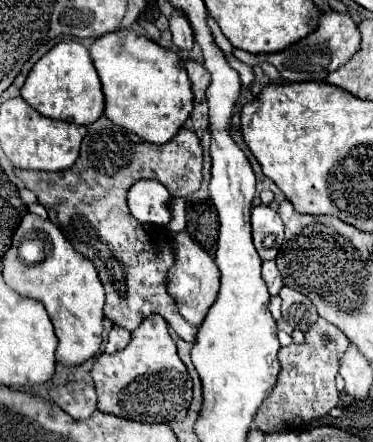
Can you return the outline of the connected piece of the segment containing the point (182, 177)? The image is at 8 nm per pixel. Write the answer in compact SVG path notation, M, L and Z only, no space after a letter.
M101 116L97 122L87 126L87 136L81 144L79 162L75 162L67 172L29 172L29 170L17 170L17 176L23 180L23 184L37 194L39 204L43 204L49 212L49 220L61 228L65 238L73 244L73 248L83 254L87 260L91 260L99 272L99 278L105 288L105 318L109 318L113 324L135 330L137 324L149 316L149 314L161 314L167 324L187 342L195 340L197 328L183 320L183 316L177 310L175 300L167 294L167 272L173 266L175 254L155 250L153 238L141 224L131 216L127 208L127 192L129 188L143 178L159 180L173 196L187 196L195 190L199 190L201 184L201 162L203 162L203 150L193 130L181 128L177 136L173 136L171 142L165 142L163 146L141 142L135 134L115 130L113 122L107 116Z

